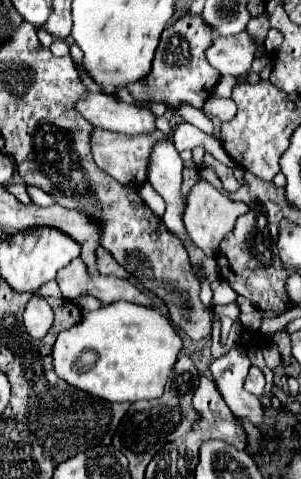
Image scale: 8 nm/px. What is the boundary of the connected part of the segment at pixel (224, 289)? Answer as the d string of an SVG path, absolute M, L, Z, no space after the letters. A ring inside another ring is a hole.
M224 279L214 281L211 284L211 289L213 291L212 305L226 305L232 303L238 296Z

